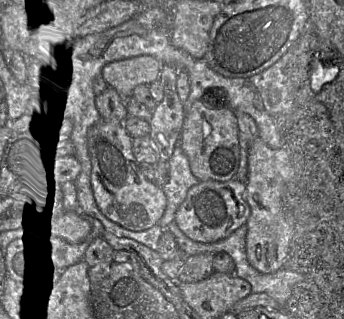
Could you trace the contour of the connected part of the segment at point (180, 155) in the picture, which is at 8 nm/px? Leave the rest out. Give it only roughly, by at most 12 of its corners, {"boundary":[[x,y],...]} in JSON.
{"boundary":[[180,144],[168,163],[163,186],[167,206],[163,229],[175,221],[188,190],[200,182]]}

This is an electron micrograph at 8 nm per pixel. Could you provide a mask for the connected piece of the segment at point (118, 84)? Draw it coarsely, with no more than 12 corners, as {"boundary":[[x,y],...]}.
{"boundary":[[142,55],[106,64],[101,77],[121,98],[159,80],[162,65]]}

